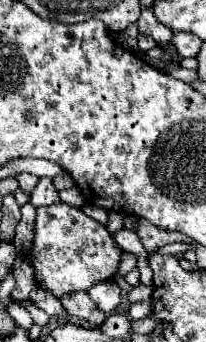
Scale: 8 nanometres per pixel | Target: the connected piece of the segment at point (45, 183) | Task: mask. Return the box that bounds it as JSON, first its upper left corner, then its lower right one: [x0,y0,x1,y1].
[31,178,59,206]

